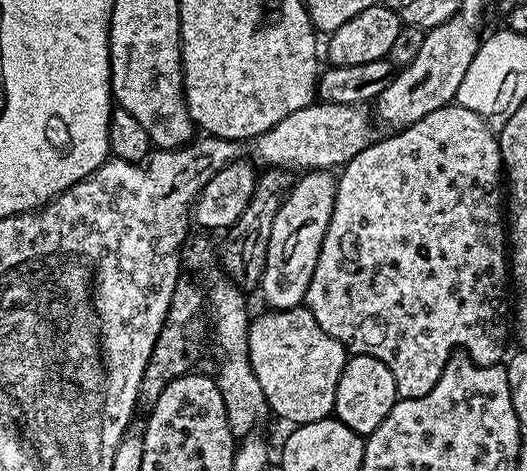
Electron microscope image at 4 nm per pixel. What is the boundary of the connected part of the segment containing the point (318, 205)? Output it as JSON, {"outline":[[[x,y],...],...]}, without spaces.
{"outline":[[[331,169],[309,170],[297,177],[292,190],[282,199],[274,216],[265,268],[258,285],[265,307],[289,310],[303,303],[318,264],[318,252],[322,252],[322,240],[326,236],[330,216],[334,212],[337,181],[337,175]]]}

